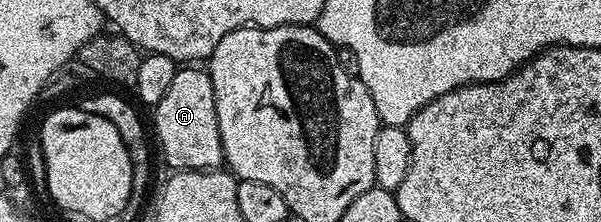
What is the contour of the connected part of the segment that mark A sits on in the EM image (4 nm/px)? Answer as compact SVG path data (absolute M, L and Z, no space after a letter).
M184 65L177 70L173 83L170 85L170 89L166 92L166 97L162 97L162 101L154 109L154 115L156 115L156 135L154 131L154 139L160 142L160 151L164 154L166 162L172 166L172 169L179 169L181 171L210 171L219 168L224 163L224 154L222 153L222 137L218 133L218 113L216 112L216 102L214 101L214 85L210 81L207 70L201 69L200 71L196 65Z

